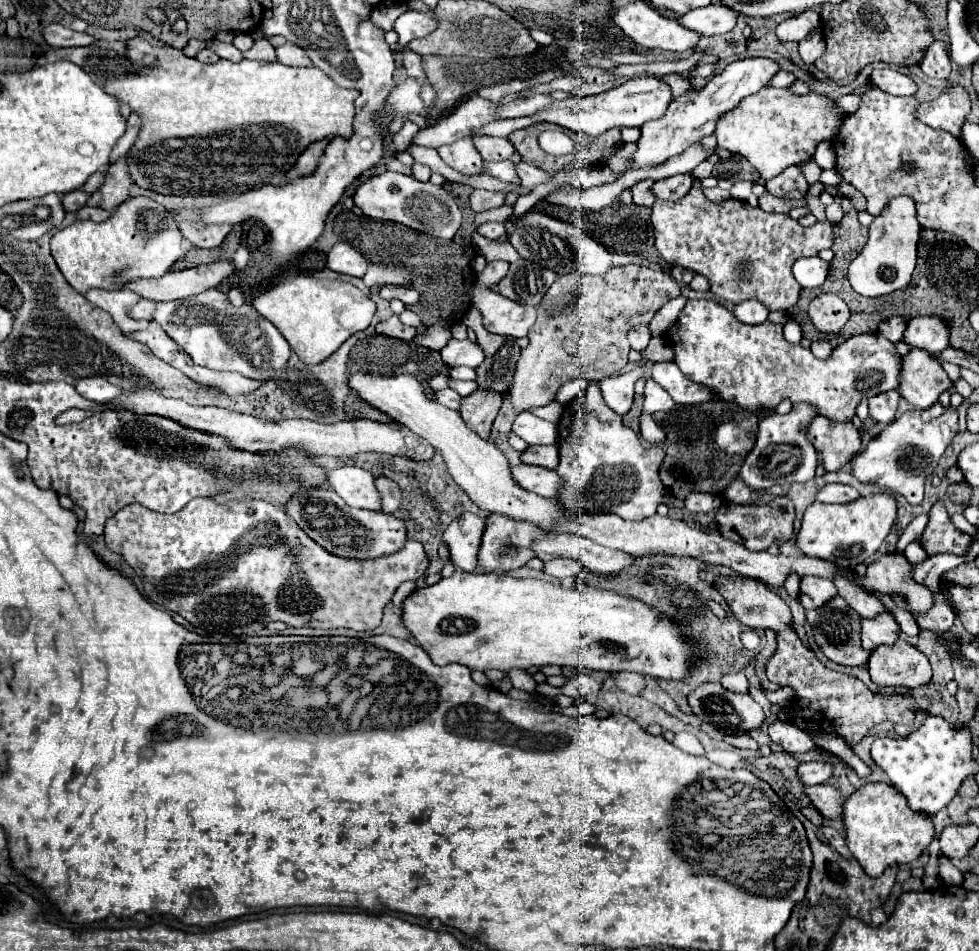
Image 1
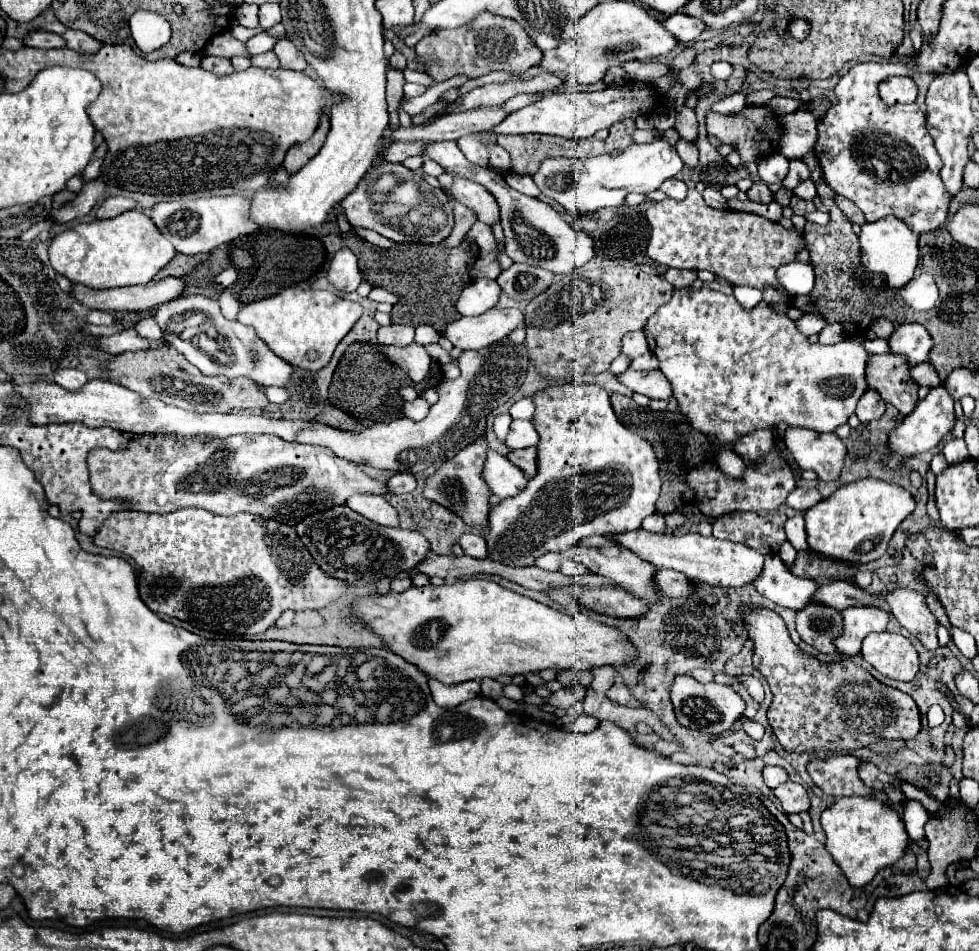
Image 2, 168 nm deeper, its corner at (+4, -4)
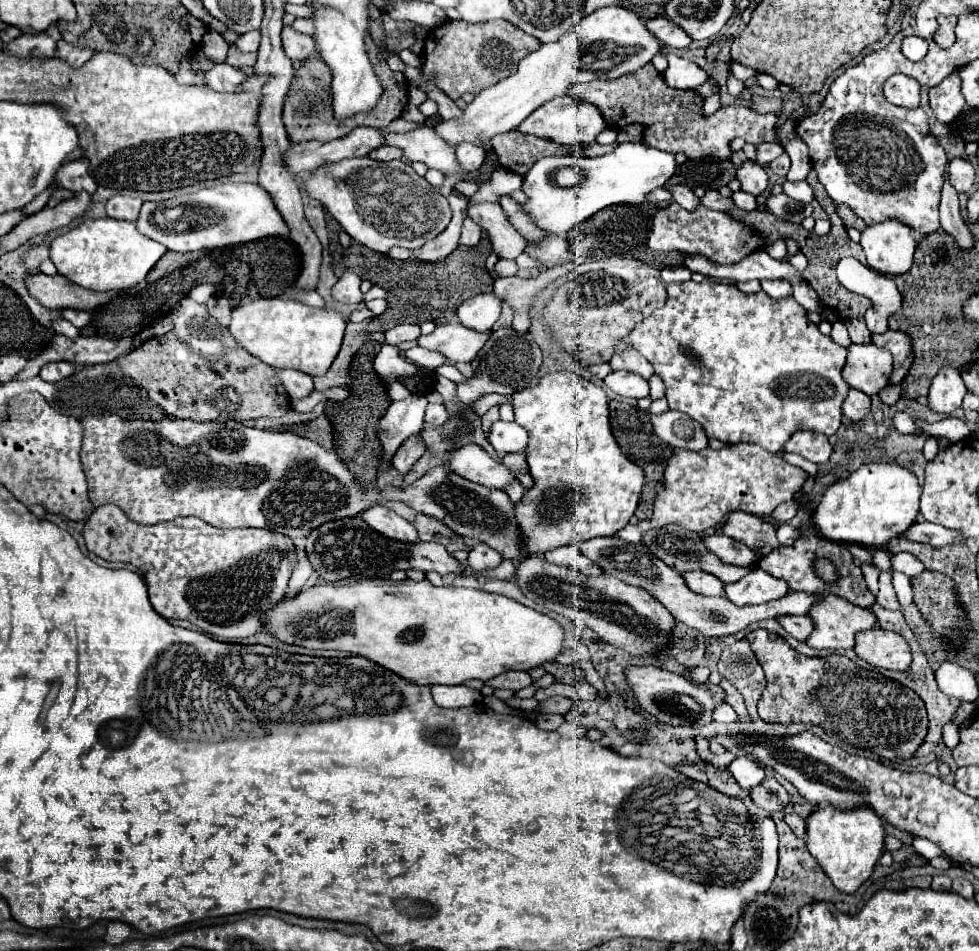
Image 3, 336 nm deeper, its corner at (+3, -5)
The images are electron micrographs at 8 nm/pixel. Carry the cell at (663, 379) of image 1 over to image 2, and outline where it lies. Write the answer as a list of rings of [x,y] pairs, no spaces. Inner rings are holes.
[[[628,368],[626,372],[622,372],[618,376],[618,380],[630,388],[632,392],[644,394],[648,398],[656,398],[656,400],[670,400],[672,398],[672,386],[670,382],[664,378],[664,374],[660,370],[654,372],[636,372],[632,368]]]

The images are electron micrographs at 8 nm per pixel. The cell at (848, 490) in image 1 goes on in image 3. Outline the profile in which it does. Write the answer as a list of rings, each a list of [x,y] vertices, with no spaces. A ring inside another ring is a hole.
[[[791,499],[791,501],[787,501],[787,503],[781,503],[775,511],[773,511],[773,519],[775,521],[779,521],[779,523],[783,523],[783,521],[791,521],[795,515],[797,515],[797,511],[799,511],[799,503],[795,501],[795,499]]]

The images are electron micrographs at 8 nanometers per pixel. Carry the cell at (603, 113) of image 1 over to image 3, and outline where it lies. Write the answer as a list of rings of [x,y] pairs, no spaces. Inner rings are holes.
[[[565,95],[553,101],[547,101],[545,105],[541,105],[541,109],[535,109],[535,113],[531,113],[517,129],[521,133],[531,133],[535,137],[551,139],[561,145],[579,145],[579,143],[593,141],[605,127],[607,127],[605,117],[593,103]]]

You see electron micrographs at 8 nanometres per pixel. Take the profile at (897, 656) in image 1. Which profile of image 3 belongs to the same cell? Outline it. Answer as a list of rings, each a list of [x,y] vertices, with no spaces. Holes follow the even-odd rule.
[[[885,629],[857,633],[855,653],[869,665],[889,671],[907,671],[913,661],[909,643],[901,635]]]

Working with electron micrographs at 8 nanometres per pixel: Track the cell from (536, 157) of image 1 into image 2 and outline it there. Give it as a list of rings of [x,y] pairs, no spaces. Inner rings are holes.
[[[544,134],[498,136],[496,142],[510,152],[512,170],[516,174],[534,174],[544,158],[558,156],[558,138]]]

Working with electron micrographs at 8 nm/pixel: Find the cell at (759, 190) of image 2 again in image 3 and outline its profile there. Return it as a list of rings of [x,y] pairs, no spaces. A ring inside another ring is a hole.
[[[745,161],[739,169],[737,169],[737,179],[741,181],[741,189],[751,193],[751,195],[761,195],[767,189],[769,177],[765,167],[757,165],[755,161]]]

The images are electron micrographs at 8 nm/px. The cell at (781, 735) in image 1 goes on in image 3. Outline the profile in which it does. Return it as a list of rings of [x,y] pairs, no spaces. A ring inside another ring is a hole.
[[[725,703],[725,705],[721,705],[721,707],[717,709],[715,721],[719,721],[719,723],[737,723],[737,721],[739,721],[739,715],[733,711],[731,705]]]

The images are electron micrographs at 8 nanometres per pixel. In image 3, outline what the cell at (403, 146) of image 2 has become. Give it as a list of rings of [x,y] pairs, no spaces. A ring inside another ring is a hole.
[[[383,145],[381,149],[375,149],[371,159],[375,161],[393,161],[393,159],[403,159],[403,151],[397,149],[397,147],[391,147],[391,145]]]

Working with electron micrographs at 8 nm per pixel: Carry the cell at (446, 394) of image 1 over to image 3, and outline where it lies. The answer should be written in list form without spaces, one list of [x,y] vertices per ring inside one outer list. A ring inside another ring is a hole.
[[[409,395],[407,399],[393,401],[389,405],[387,413],[383,415],[383,419],[379,423],[381,425],[379,439],[385,449],[383,463],[379,465],[379,469],[391,467],[391,457],[401,447],[401,443],[407,437],[417,435],[421,431],[425,405],[427,405],[427,399],[423,395]]]

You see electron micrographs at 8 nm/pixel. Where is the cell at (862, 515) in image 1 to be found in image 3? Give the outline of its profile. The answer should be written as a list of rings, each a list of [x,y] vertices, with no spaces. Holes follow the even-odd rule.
[[[869,463],[845,479],[835,481],[813,511],[817,533],[835,543],[855,543],[869,551],[885,547],[911,527],[919,513],[921,487],[913,471],[895,463]]]

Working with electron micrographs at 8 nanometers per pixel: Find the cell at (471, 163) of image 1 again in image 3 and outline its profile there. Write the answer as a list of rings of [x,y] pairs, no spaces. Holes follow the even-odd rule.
[[[473,203],[467,217],[471,217],[491,239],[493,251],[503,259],[517,259],[523,253],[525,241],[507,221],[503,209],[497,203]]]

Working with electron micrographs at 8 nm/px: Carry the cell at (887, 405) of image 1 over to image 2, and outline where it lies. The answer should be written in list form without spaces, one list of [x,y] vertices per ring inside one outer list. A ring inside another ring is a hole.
[[[868,390],[864,392],[864,396],[860,398],[858,406],[856,406],[856,416],[862,424],[872,422],[876,418],[880,418],[884,414],[884,400],[878,396],[876,390]]]

